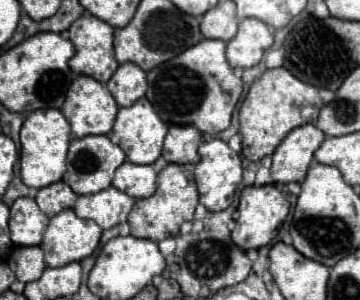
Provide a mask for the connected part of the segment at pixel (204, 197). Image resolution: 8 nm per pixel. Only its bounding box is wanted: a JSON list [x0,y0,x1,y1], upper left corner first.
[194,139,244,211]

